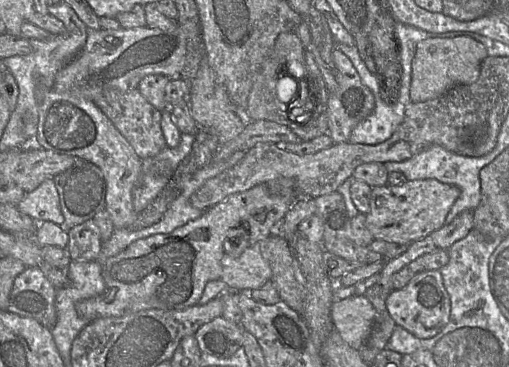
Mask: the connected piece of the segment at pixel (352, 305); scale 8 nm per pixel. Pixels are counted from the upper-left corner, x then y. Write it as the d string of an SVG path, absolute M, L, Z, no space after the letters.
M353 295L333 302L331 318L342 339L358 351L371 333L375 309L365 295Z

